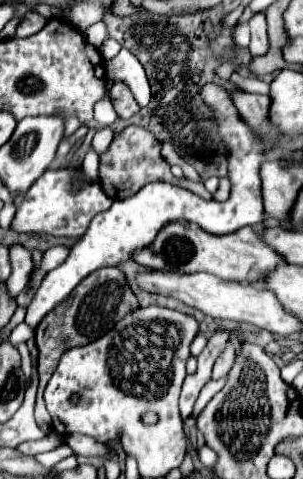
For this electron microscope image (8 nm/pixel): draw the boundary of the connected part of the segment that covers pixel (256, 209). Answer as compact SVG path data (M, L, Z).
M206 83L202 87L202 97L204 97L204 103L214 111L214 119L220 125L220 135L226 147L230 149L228 173L232 181L232 193L228 201L222 201L222 203L214 199L206 201L186 189L180 189L176 185L166 185L166 183L150 183L144 189L140 189L136 195L114 201L110 209L98 213L98 217L90 221L86 233L76 241L68 259L60 267L46 273L40 289L36 291L32 303L28 305L24 323L28 323L34 329L46 317L46 313L52 311L60 301L64 301L86 275L90 275L92 271L100 267L120 265L132 259L134 251L150 245L156 239L162 225L170 221L196 223L200 229L204 229L210 235L228 235L240 227L246 227L246 225L252 227L252 225L262 223L264 205L262 205L262 195L260 195L258 169L260 169L260 163L264 161L264 155L262 155L264 145L252 135L248 125L240 119L234 103L230 101L228 93L222 87L214 83Z

